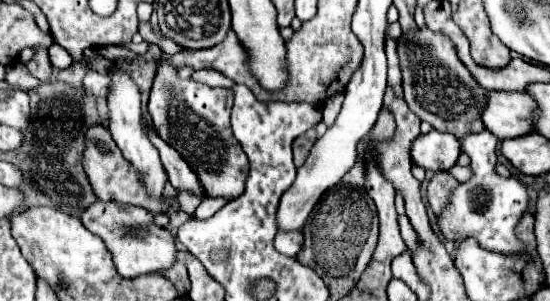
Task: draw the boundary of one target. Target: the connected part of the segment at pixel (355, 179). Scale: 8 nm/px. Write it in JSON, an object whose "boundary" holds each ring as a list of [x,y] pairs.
{"boundary":[[[358,157],[358,161],[356,161],[356,165],[344,175],[342,183],[348,183],[348,185],[352,185],[352,187],[364,187],[364,163],[362,163],[360,157]]]}

